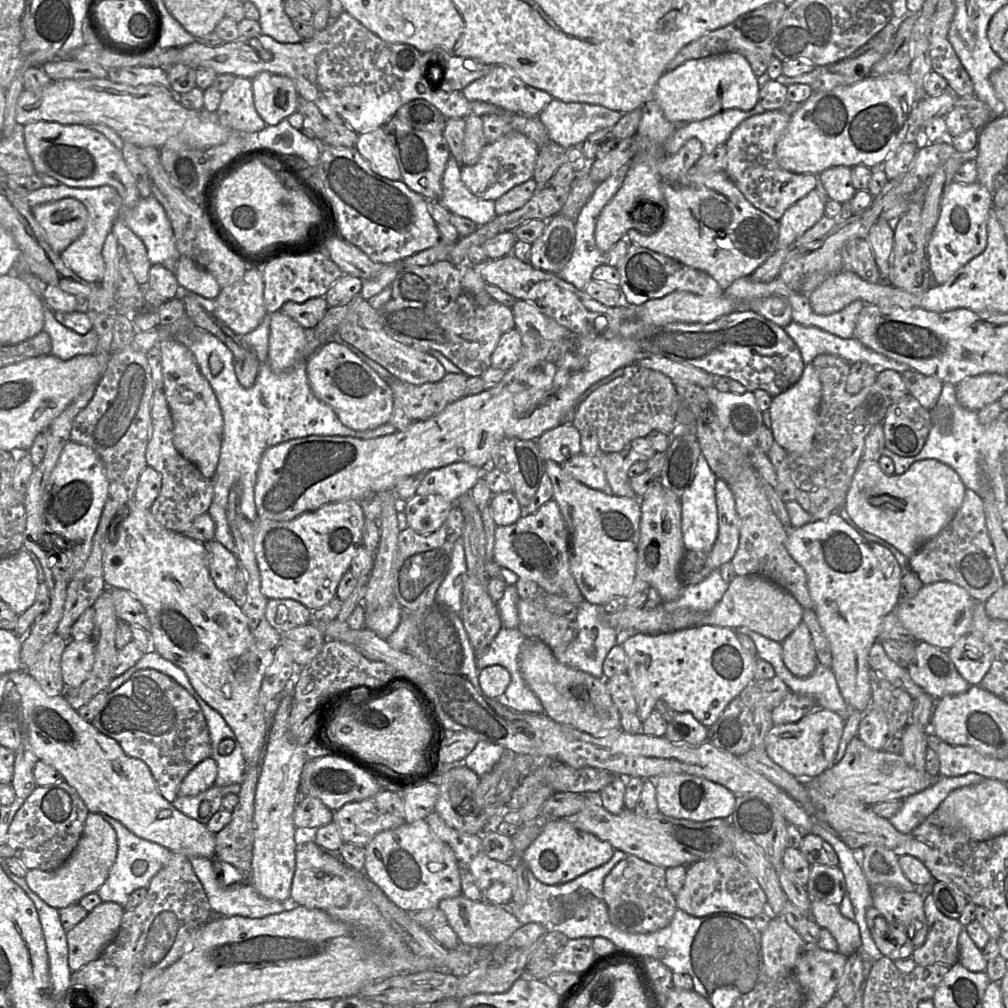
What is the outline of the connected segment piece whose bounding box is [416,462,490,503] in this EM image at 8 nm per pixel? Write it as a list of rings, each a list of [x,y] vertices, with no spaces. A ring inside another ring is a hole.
[[[456,462],[427,472],[416,494],[440,495],[451,503],[471,492],[476,482],[483,478],[490,466],[479,468],[467,462]]]

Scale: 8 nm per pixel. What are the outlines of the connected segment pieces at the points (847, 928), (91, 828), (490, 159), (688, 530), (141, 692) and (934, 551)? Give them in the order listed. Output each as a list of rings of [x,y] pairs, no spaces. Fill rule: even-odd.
[[[812,899],[810,916],[835,938],[838,952],[850,956],[861,951],[861,938],[857,923],[842,915],[839,906],[822,900]]]
[[[89,813],[82,836],[68,860],[53,871],[28,870],[25,876],[29,888],[49,906],[61,910],[86,895],[97,892],[105,883],[117,857],[118,842],[113,827],[98,813]]]
[[[509,132],[487,143],[474,165],[460,168],[461,179],[472,194],[484,200],[496,201],[514,186],[533,178],[539,147],[519,132]]]
[[[702,454],[698,459],[693,481],[680,498],[682,506],[682,537],[686,551],[709,552],[716,541],[718,534],[716,479],[717,476],[711,470],[706,458]]]
[[[147,668],[138,670],[119,688],[113,692],[108,692],[104,706],[91,723],[102,734],[116,740],[126,755],[142,760],[150,768],[160,794],[170,803],[176,799],[178,787],[187,774],[200,762],[206,758],[211,758],[212,749],[209,729],[199,703],[184,687],[179,685],[175,680],[154,669]]]
[[[966,488],[962,505],[951,522],[908,559],[908,567],[917,573],[923,585],[952,582],[983,603],[1005,584],[986,526],[983,501],[975,491]]]

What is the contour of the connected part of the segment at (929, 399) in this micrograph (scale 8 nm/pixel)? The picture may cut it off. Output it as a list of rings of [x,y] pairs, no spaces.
[[[913,369],[902,372],[901,377],[908,393],[915,397],[925,409],[932,410],[937,405],[943,385],[940,379]]]

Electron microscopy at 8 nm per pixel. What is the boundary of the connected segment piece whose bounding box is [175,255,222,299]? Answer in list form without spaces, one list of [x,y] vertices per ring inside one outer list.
[[[180,256],[175,275],[181,287],[205,298],[217,298],[222,289],[211,273],[187,256]]]

